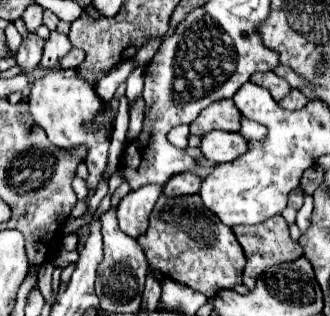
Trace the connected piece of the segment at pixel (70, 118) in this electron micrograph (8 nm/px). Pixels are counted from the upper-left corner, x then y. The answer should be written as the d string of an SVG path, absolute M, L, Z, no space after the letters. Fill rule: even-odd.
M52 70L48 74L44 74L42 78L38 78L32 84L30 96L28 96L28 110L32 120L44 128L48 140L54 146L78 146L84 144L88 146L88 186L96 188L106 164L108 164L108 146L110 146L110 136L112 136L112 124L106 124L102 130L98 132L84 132L82 124L92 120L92 116L102 108L102 100L100 96L94 92L94 88L88 88L88 84L84 84L84 80L80 80L76 76L74 70Z

